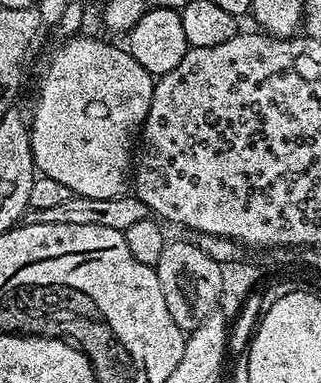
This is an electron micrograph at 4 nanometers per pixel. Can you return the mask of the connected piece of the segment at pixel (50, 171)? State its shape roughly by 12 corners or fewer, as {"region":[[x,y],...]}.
{"region":[[74,34],[42,72],[30,145],[75,196],[128,188],[155,77]]}

